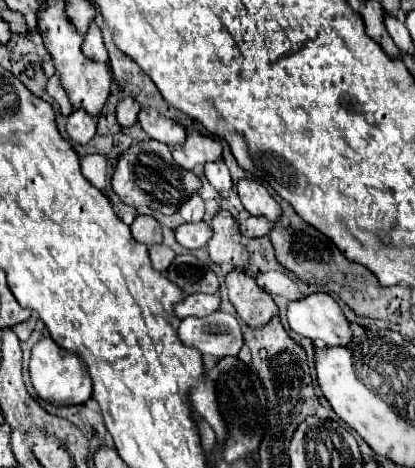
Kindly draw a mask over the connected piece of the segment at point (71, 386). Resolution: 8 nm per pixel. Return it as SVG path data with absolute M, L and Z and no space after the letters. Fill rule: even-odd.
M40 338L40 342L32 348L30 380L36 394L54 406L84 404L86 400L90 400L92 394L92 380L84 362L80 362L76 354L68 354L66 350L60 350L60 346L52 342L52 338Z

